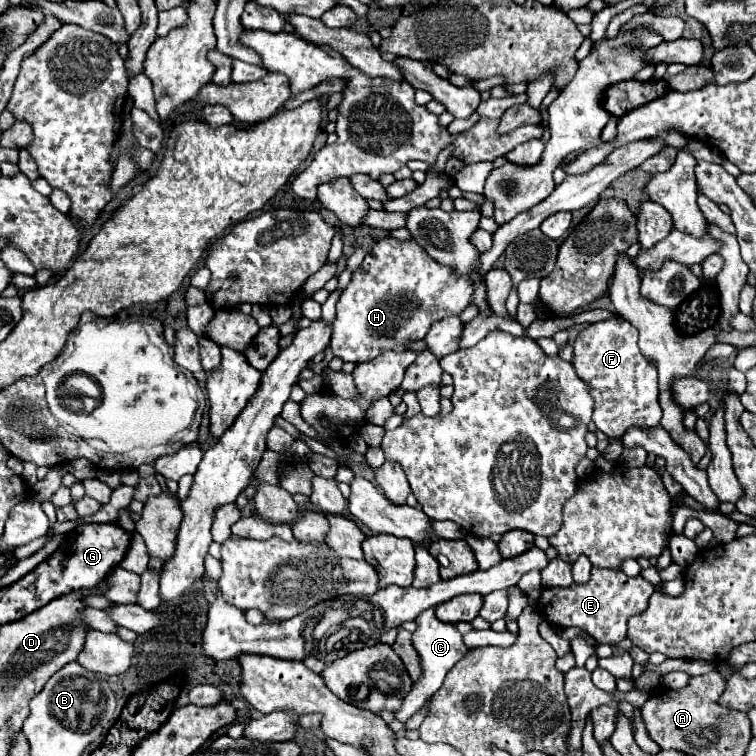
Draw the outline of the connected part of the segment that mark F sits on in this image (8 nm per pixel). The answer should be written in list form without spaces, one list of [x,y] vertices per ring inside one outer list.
[[[612,317],[592,323],[580,331],[574,343],[576,373],[592,385],[594,393],[594,423],[608,437],[622,437],[630,427],[658,427],[662,407],[658,403],[658,379],[652,361],[638,347],[638,331],[626,319]]]

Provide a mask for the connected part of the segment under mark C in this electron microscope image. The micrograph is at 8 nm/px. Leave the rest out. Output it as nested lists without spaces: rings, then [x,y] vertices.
[[[428,609],[428,611],[424,611],[424,613],[420,613],[420,615],[416,617],[416,625],[418,625],[418,629],[416,629],[414,635],[412,635],[412,643],[414,643],[418,655],[420,655],[422,677],[414,683],[412,691],[404,697],[402,709],[396,713],[396,719],[402,721],[402,723],[408,721],[408,719],[426,703],[426,699],[430,699],[430,697],[442,687],[442,681],[444,681],[446,673],[448,673],[448,671],[466,655],[466,651],[468,651],[468,647],[466,647],[464,641],[462,641],[462,635],[454,629],[454,625],[440,621],[440,619],[434,615],[434,609]]]

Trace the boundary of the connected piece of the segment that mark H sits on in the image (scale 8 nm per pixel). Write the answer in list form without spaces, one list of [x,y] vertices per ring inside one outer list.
[[[394,237],[380,239],[374,249],[364,257],[362,265],[352,273],[352,281],[342,291],[340,301],[336,303],[336,321],[332,323],[332,351],[344,361],[370,361],[382,351],[402,351],[408,341],[422,339],[434,321],[444,317],[460,315],[472,299],[472,285],[464,279],[464,285],[458,285],[458,277],[450,267],[436,263],[416,241],[398,241]]]

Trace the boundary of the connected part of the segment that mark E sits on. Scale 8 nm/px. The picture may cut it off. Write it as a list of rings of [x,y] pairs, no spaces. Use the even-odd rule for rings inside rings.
[[[592,567],[592,577],[588,583],[572,583],[568,587],[544,587],[536,601],[536,609],[556,627],[580,627],[590,633],[598,643],[616,645],[626,637],[628,619],[648,609],[648,599],[654,591],[656,587],[648,583],[642,575],[628,577],[622,571]]]

